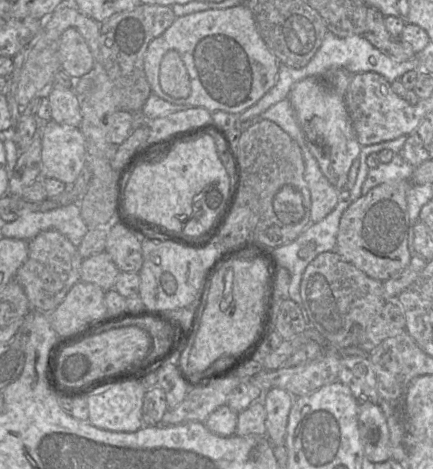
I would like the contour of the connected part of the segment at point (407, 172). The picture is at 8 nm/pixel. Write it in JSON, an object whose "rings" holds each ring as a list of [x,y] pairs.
{"rings":[[[396,153],[389,163],[380,163],[376,168],[369,169],[362,186],[362,195],[383,183],[397,183],[412,177],[416,167],[408,163],[400,153]]]}

